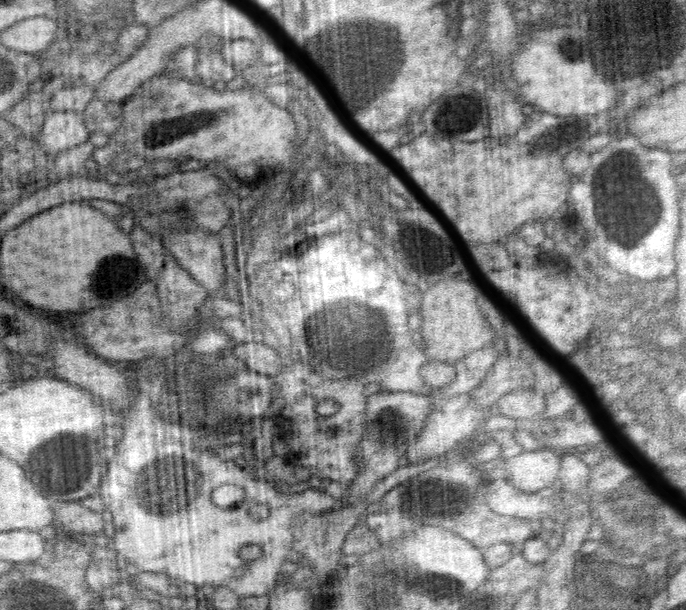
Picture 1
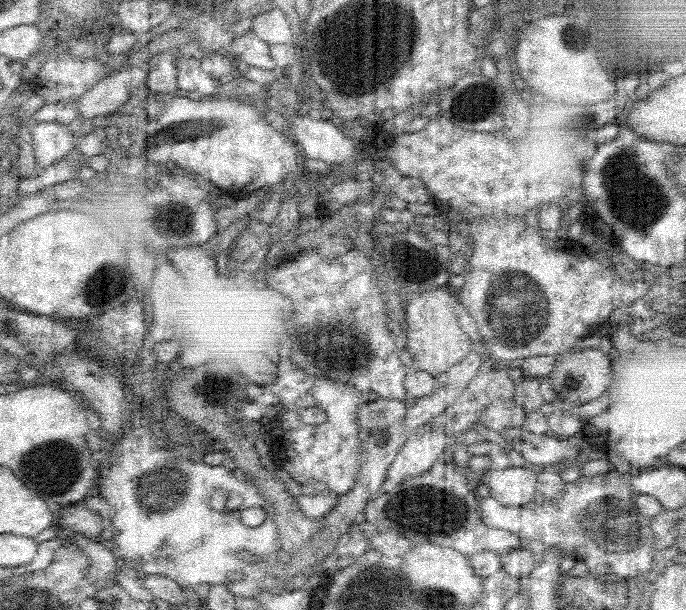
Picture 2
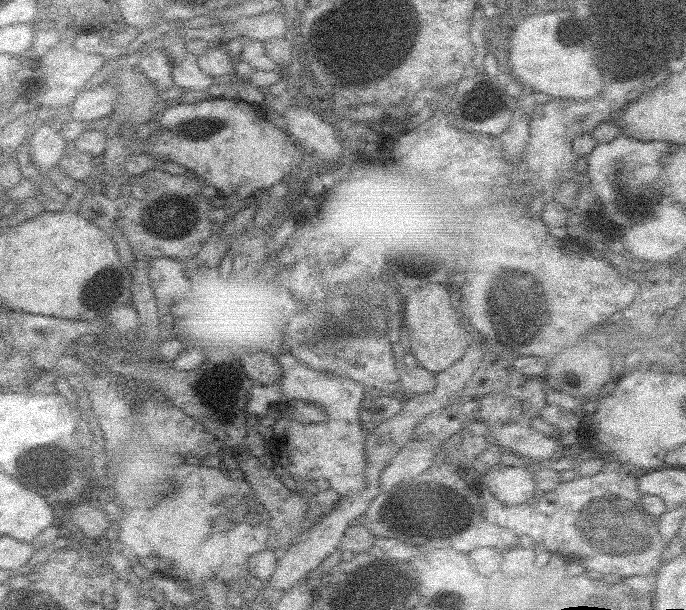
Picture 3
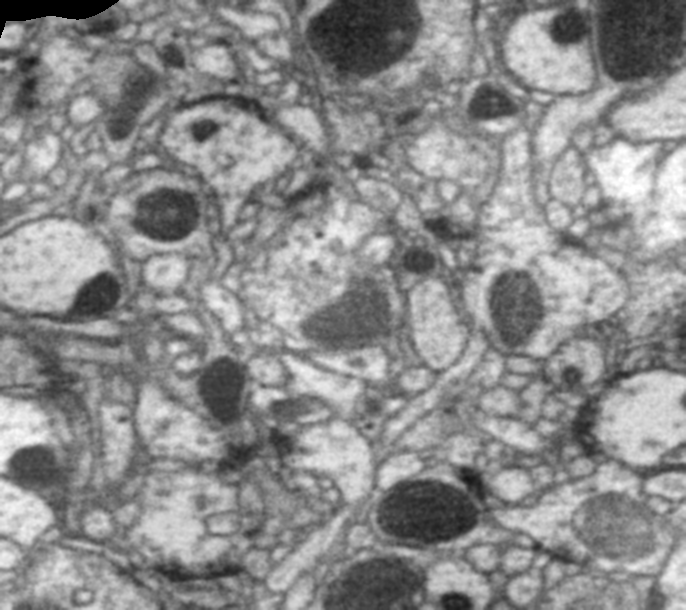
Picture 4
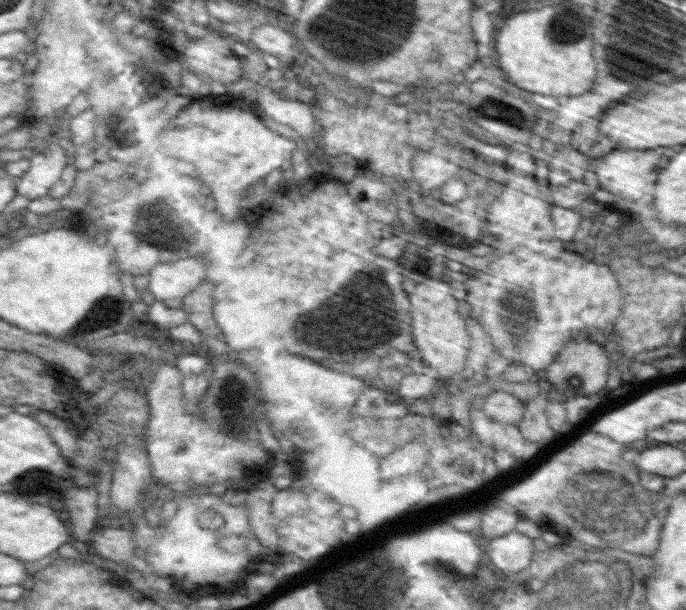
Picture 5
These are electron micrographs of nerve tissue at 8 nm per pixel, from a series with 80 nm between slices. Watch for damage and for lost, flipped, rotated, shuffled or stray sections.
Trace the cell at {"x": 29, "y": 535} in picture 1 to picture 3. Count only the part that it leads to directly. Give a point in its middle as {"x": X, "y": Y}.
{"x": 0, "y": 552}

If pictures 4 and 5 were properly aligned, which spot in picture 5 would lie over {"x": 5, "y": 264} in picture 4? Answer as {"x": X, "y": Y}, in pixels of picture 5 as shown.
{"x": 13, "y": 278}

